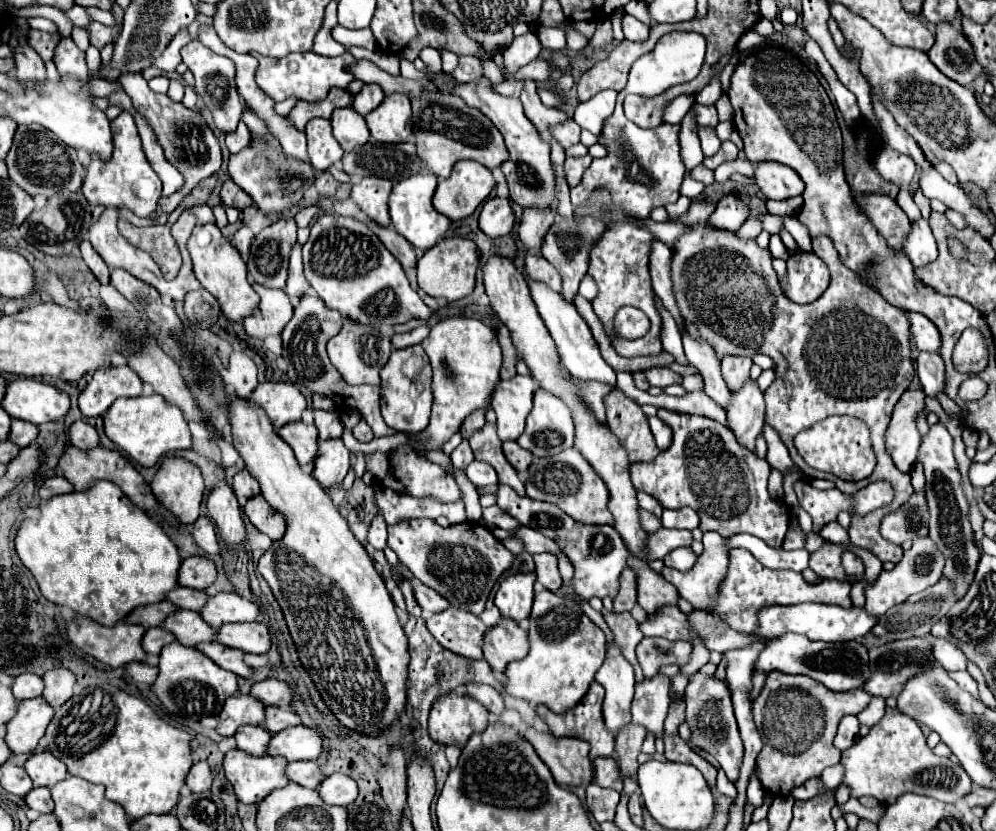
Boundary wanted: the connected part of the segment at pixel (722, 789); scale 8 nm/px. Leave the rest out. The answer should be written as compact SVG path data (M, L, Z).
M719 769L717 773L715 791L717 791L717 793L721 793L721 795L727 795L727 797L731 797L731 799L735 799L735 797L737 797L737 789L735 789L735 785L727 779L727 775L725 775L721 769Z

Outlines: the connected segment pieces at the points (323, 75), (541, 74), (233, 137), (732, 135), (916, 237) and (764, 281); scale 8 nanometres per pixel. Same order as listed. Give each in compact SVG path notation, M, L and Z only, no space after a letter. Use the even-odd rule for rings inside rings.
M291 53L283 59L273 59L273 57L263 57L255 55L259 61L257 67L257 85L271 95L273 101L285 101L289 97L295 97L299 101L321 101L327 97L327 91L333 87L345 89L355 77L349 71L351 65L357 63L357 59L351 53L343 53L339 57L321 57L315 53Z
M535 59L535 61L531 61L529 65L525 65L523 69L519 69L517 73L513 73L513 75L507 75L507 73L503 73L503 77L505 79L533 79L533 81L545 81L545 79L549 79L549 75L551 75L551 67L549 67L549 63L545 61L545 59Z
M239 123L237 131L231 133L231 135L227 135L225 143L227 143L227 149L229 149L231 155L235 155L235 153L243 151L245 147L249 147L249 143L251 143L251 133L249 133L247 125L245 125L245 123Z
M733 121L719 123L719 125L715 127L715 133L717 133L717 137L719 137L721 141L727 141L727 139L729 139L729 141L733 141L739 149L743 149L743 141L741 141L741 137L739 137L739 133L737 133Z
M919 219L911 225L911 235L905 243L905 255L913 263L913 267L925 267L937 257L937 243L925 219Z
M695 199L691 209L679 217L691 223L691 227L675 243L671 269L675 299L683 311L687 329L697 339L707 339L715 347L719 359L723 355L763 353L775 361L777 377L765 393L765 423L779 433L791 459L807 477L829 479L843 493L853 493L879 479L887 479L895 487L895 503L891 503L891 507L873 511L865 517L853 517L849 539L853 545L873 551L881 561L897 563L903 557L903 550L885 542L879 535L879 525L885 515L903 507L915 493L911 475L901 473L885 449L885 431L891 421L889 399L893 411L915 377L907 311L891 305L877 289L869 287L861 273L857 275L847 269L827 235L817 235L813 239L813 253L823 257L831 271L829 289L811 305L789 301L771 267L771 253L759 249L755 239L743 241L731 231L709 229L707 217L713 211L715 203ZM833 415L857 417L871 429L877 467L873 475L863 481L831 479L831 473L809 467L793 445L797 433Z

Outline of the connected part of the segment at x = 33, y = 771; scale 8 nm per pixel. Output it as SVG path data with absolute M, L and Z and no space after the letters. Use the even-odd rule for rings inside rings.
M33 753L25 763L25 771L35 787L53 787L67 777L67 767L51 753Z

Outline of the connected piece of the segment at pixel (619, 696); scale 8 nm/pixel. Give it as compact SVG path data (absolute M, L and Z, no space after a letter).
M611 645L607 649L607 659L597 671L595 681L605 687L603 701L603 721L605 727L617 735L625 725L631 723L631 701L633 701L633 667L621 655L621 651Z

